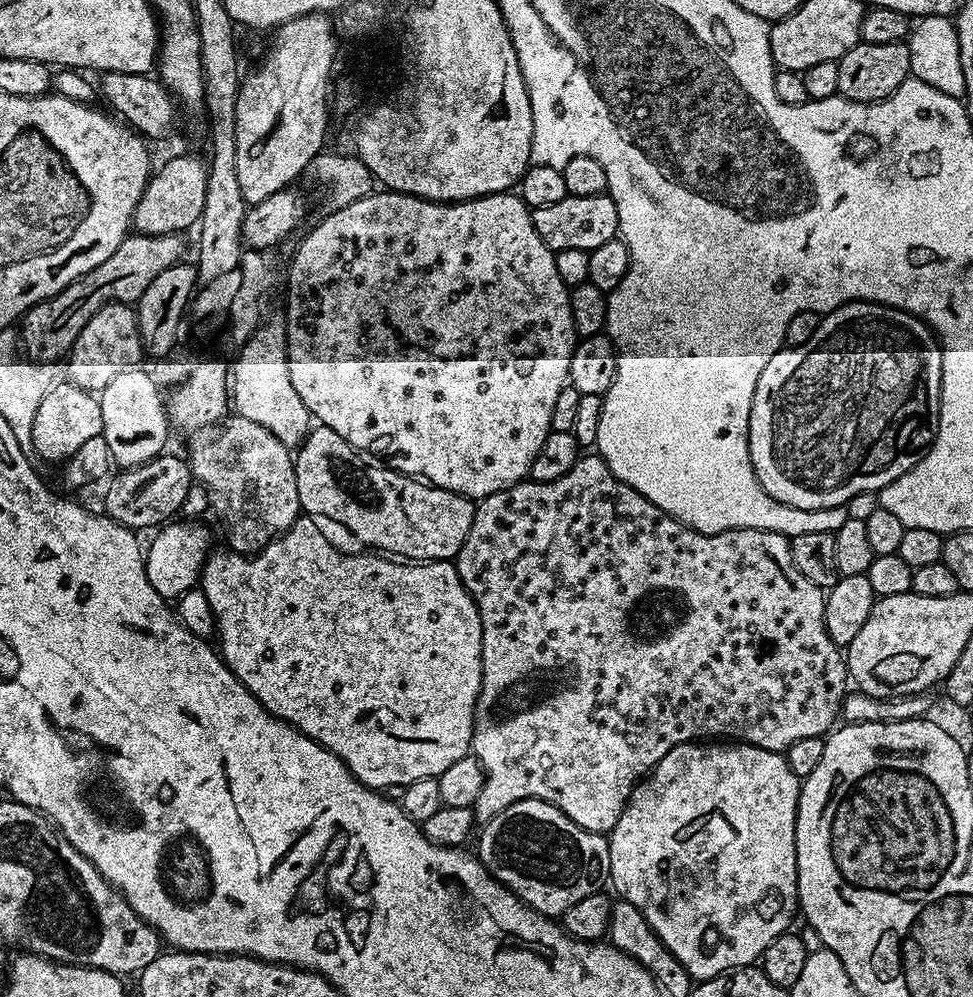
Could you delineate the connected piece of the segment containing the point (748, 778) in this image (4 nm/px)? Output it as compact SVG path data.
M693 742L690 744L679 744L670 750L670 754L666 754L666 758L662 758L656 763L656 767L636 785L636 788L630 794L630 798L626 802L626 806L622 810L622 814L618 818L618 822L612 828L608 836L608 849L610 850L610 877L611 887L616 887L620 891L619 895L623 899L628 900L639 912L642 918L646 918L646 922L650 922L650 926L654 930L654 934L658 934L658 938L666 946L666 950L670 950L670 954L674 954L674 958L678 958L678 962L682 962L682 966L686 966L686 970L692 975L693 981L709 980L723 972L731 972L733 968L747 968L755 965L757 961L763 957L766 946L770 946L770 942L774 942L774 938L778 938L784 932L789 931L793 927L792 919L798 916L798 866L796 865L796 811L798 810L798 798L800 797L801 777L794 774L794 770L790 770L787 755L771 752L765 748L759 748L753 744L745 744L743 742Z

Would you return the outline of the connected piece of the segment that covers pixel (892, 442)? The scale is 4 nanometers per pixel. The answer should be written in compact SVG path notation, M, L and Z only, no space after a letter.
M852 300L849 304L843 304L842 307L827 313L821 319L818 330L814 330L814 338L810 338L810 342L797 348L781 348L774 354L774 358L770 358L770 362L766 362L766 370L762 370L758 378L748 423L750 458L758 482L766 490L766 494L770 494L787 508L800 508L804 512L819 508L838 508L847 505L848 500L854 498L854 494L879 493L880 489L909 472L918 462L922 462L922 458L936 441L940 421L943 353L944 349L941 348L935 332L924 321L911 316L909 312L887 308L884 304L869 304L867 300Z

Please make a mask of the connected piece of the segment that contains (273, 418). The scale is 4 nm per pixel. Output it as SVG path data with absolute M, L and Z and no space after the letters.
M281 319L261 323L241 345L241 352L232 366L230 392L235 413L270 430L288 449L303 444L312 429L312 415L309 408L290 382L288 341Z

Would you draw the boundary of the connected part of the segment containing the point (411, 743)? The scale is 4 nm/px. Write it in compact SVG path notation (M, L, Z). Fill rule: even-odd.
M307 514L301 515L285 532L271 539L255 555L223 551L213 551L207 557L198 586L210 602L214 632L218 640L220 636L218 651L224 663L271 716L293 724L299 732L329 748L350 769L352 777L359 784L377 790L385 790L391 784L407 786L424 776L440 776L446 766L469 755L476 699L482 686L482 622L476 602L466 590L453 561L393 562L383 555L373 555L369 559L336 556L330 543L313 527L313 521Z

